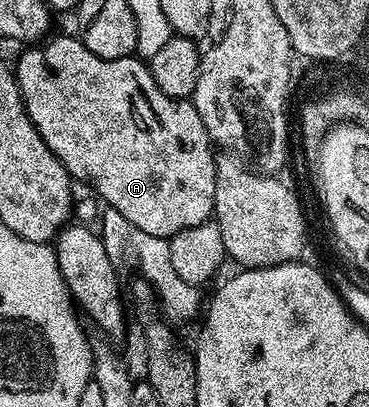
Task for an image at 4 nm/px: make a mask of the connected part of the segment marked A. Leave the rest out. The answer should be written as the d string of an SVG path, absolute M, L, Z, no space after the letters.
M71 35L27 46L18 67L16 63L22 104L32 125L44 137L44 145L52 149L71 180L95 187L106 207L116 209L146 235L169 239L180 229L207 222L214 214L216 201L216 151L193 102L164 94L141 58L125 55L101 59L84 46L81 38Z

